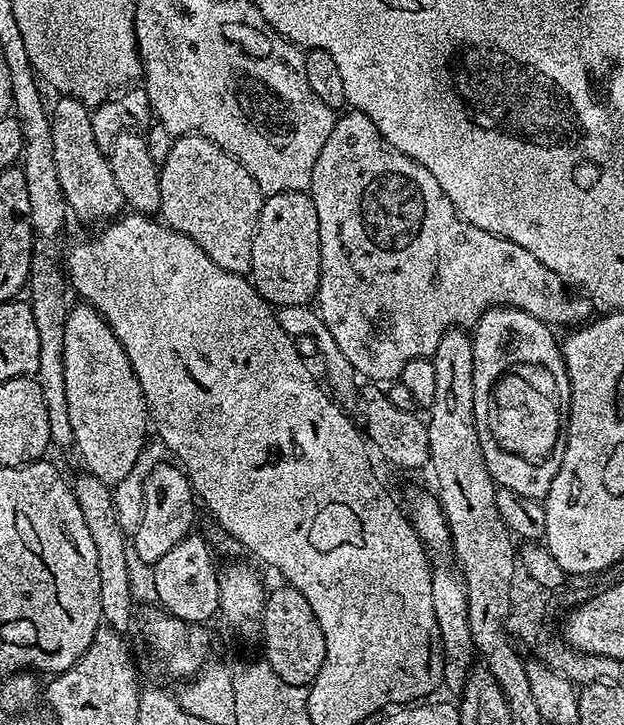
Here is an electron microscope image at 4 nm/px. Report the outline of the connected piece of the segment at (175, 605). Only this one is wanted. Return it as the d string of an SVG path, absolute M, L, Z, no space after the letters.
M203 535L187 536L174 550L170 550L152 565L154 570L154 590L156 600L169 616L185 620L187 624L204 624L220 611L220 591L218 590L218 564L214 553Z

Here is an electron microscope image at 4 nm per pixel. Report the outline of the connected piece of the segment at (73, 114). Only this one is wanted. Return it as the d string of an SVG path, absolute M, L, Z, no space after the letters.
M61 95L59 99L60 101L58 101L56 105L51 105L50 115L54 144L55 169L58 170L58 181L61 183L62 194L65 196L67 211L72 214L76 212L76 216L80 220L104 220L100 222L111 221L113 218L119 217L121 213L125 211L126 205L122 198L122 190L118 190L118 182L114 182L114 174L110 170L110 162L108 161L107 155L102 151L102 149L100 149L98 142L94 142L94 126L92 125L92 113L89 105L82 103L81 100L75 100L73 96Z

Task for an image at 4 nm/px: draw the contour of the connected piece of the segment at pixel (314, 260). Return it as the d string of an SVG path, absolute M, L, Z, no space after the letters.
M273 192L265 199L252 239L250 279L258 294L277 309L313 303L320 285L320 235L318 210L314 210L314 202L308 192Z

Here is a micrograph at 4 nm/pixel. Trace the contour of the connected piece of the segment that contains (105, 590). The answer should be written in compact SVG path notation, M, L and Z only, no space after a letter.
M83 474L71 481L72 493L76 495L78 510L82 510L82 518L86 518L86 526L90 530L90 539L94 541L94 551L98 553L98 598L100 614L107 627L117 632L127 633L132 624L132 591L130 590L130 570L126 566L126 546L130 540L122 530L116 513L116 498L113 489L103 484L97 476Z

